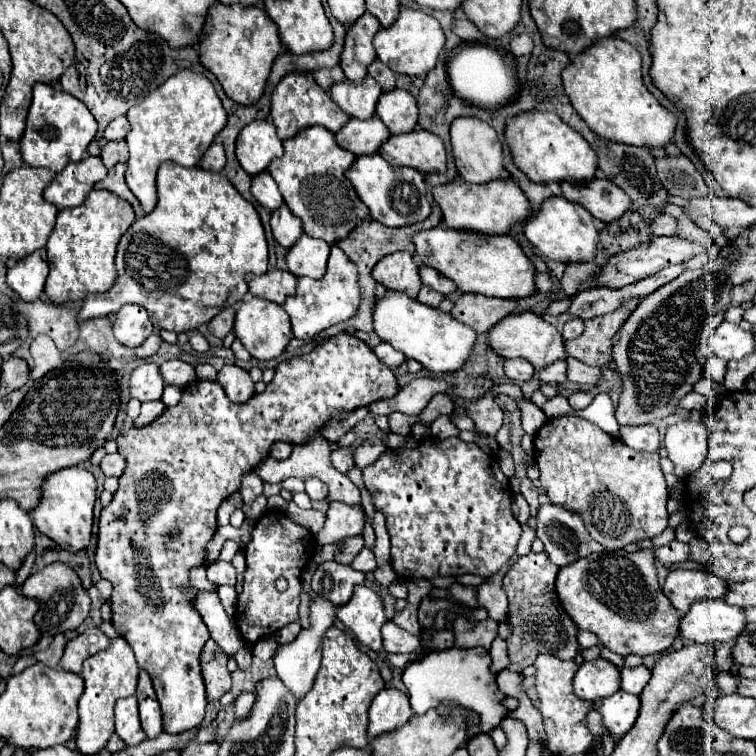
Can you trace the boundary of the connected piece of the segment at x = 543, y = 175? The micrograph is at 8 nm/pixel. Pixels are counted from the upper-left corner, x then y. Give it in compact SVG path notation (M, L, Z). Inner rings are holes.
M525 111L513 115L505 123L505 141L511 149L513 163L521 169L531 181L573 181L589 183L597 171L597 155L591 145L569 127L559 115L543 111Z

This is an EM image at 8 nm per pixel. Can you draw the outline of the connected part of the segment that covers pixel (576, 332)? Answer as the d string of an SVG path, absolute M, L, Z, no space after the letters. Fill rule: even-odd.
M571 319L563 327L563 339L573 339L583 333L583 321L581 319Z

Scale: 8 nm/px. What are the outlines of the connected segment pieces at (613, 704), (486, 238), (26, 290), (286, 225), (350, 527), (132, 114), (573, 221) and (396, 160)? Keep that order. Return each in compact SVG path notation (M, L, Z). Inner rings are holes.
M617 691L603 699L599 713L603 715L605 727L611 735L625 735L639 715L639 695Z
M437 225L413 235L417 257L423 265L437 269L455 281L463 293L481 293L499 299L523 299L535 293L535 267L511 235L483 235L475 231L449 229Z
M43 247L19 259L7 269L7 285L13 291L17 291L23 301L35 301L39 299L45 287L47 275L49 275L49 263L47 263L47 249Z
M283 203L277 211L271 213L271 229L273 229L273 237L285 247L289 249L295 239L303 233L301 229L301 219L295 217L289 207Z
M331 501L327 511L327 521L323 529L317 533L317 541L321 545L339 543L345 537L361 535L363 531L363 513L355 507L347 507L345 503Z
M179 71L167 79L159 89L147 95L141 103L127 111L131 131L127 135L129 161L127 161L127 185L139 199L145 213L151 213L157 205L157 169L163 161L175 161L183 167L195 167L215 135L225 127L227 113L215 93L211 81L193 71Z
M549 197L541 203L539 211L523 221L523 233L537 251L553 261L591 261L599 239L593 215L579 203L569 203L565 197Z
M413 129L411 133L391 135L381 147L379 155L391 165L413 167L425 173L443 173L447 167L443 141L423 129Z

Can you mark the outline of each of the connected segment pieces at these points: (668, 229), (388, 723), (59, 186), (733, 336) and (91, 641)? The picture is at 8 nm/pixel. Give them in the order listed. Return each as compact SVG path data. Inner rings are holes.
M657 215L655 221L651 223L651 233L653 235L675 235L677 233L677 219L671 215Z
M385 687L377 693L369 707L369 737L377 737L381 733L403 727L403 723L407 723L411 715L409 697L399 689Z
M85 157L77 163L69 163L55 175L51 185L45 187L45 199L57 209L81 205L87 193L97 181L107 175L107 169L99 157Z
M723 321L711 335L709 335L711 351L721 359L743 359L751 355L755 349L753 333L741 329L735 323Z
M87 629L79 637L71 639L65 647L61 667L71 673L81 673L81 665L89 655L105 651L109 645L109 637L101 629Z

